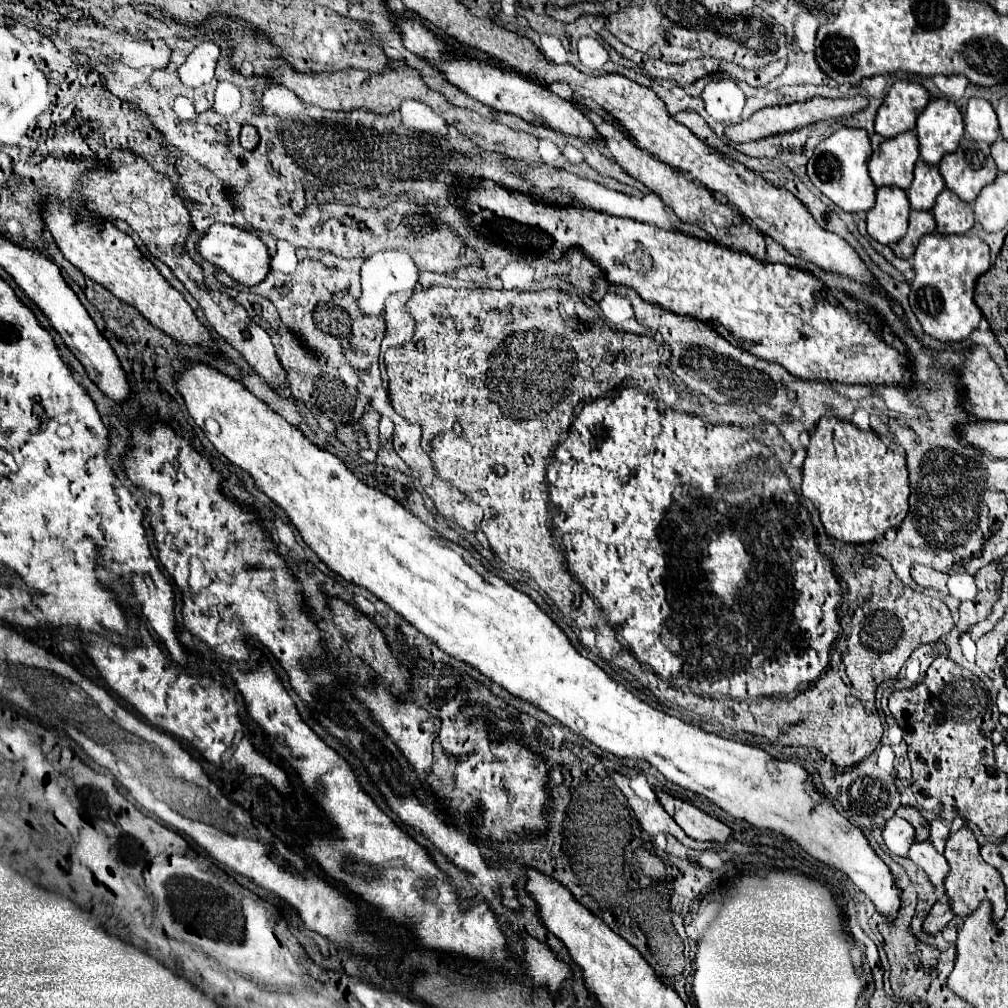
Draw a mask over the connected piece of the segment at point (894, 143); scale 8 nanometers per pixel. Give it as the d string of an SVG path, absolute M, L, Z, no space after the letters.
M903 132L895 138L887 138L869 160L869 174L873 184L897 186L907 190L913 180L913 166L919 158L919 142L913 132Z

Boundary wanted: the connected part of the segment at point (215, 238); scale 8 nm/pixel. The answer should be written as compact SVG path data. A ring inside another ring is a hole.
M213 224L207 234L199 240L199 252L203 258L207 258L217 268L225 270L233 280L245 286L255 286L261 280L265 280L269 272L269 250L261 238L257 238L255 232L247 232L243 228L231 226L231 224Z

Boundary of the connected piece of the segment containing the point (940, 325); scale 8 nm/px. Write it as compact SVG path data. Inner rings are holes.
M929 234L919 240L919 248L913 254L913 270L915 270L915 282L911 284L911 294L909 294L909 304L911 310L915 312L917 320L921 322L923 330L941 340L941 342L961 342L965 340L979 324L981 320L981 310L977 308L973 300L973 288L975 280L985 274L991 266L989 260L989 246L971 234Z

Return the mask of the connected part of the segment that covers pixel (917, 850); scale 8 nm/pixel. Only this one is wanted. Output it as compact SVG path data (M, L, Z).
M929 840L927 842L915 842L909 848L909 858L927 872L929 882L933 886L943 886L943 880L949 872L949 864L947 864L943 854L935 852L935 848Z

